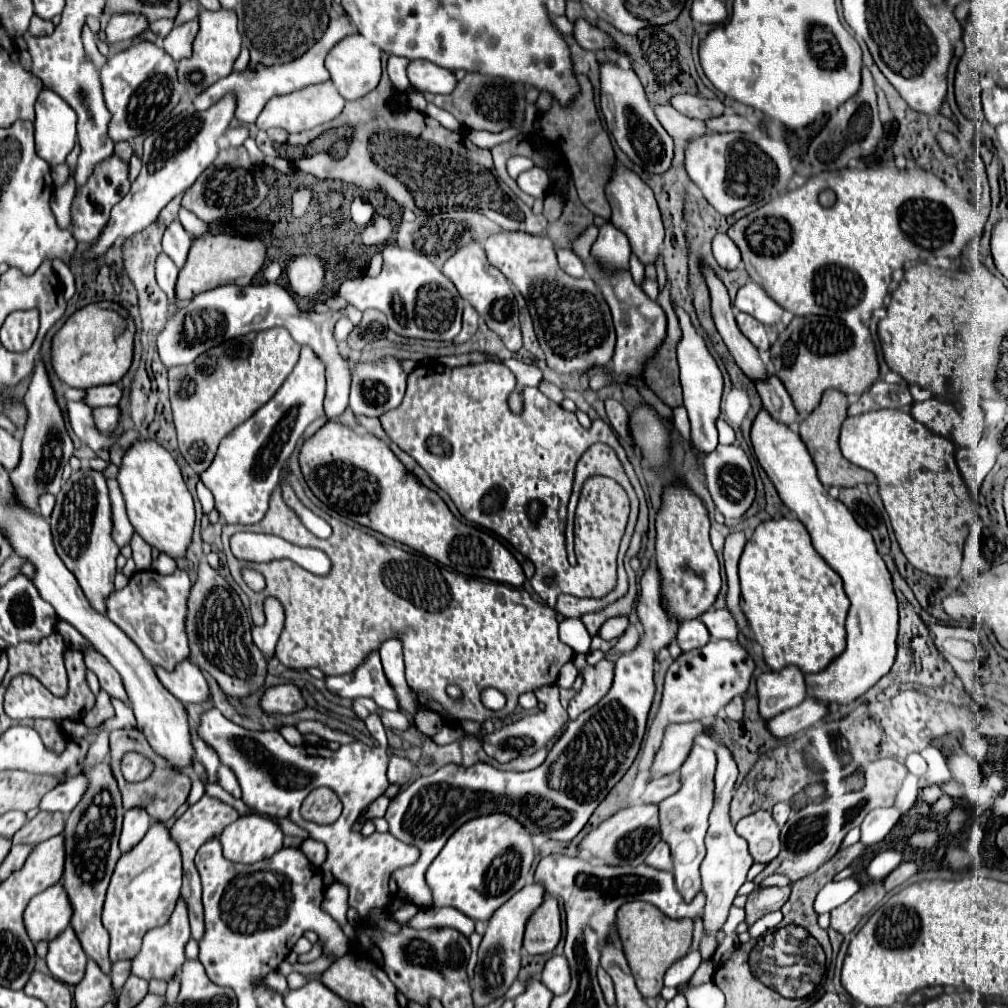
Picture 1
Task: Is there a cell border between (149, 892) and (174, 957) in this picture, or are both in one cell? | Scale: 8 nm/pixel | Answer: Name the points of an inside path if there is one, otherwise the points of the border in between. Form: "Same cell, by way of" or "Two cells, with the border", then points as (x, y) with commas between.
Two cells, with the border (132, 961), (142, 949), (144, 936), (150, 930), (166, 924), (174, 911), (176, 902), (181, 897)

